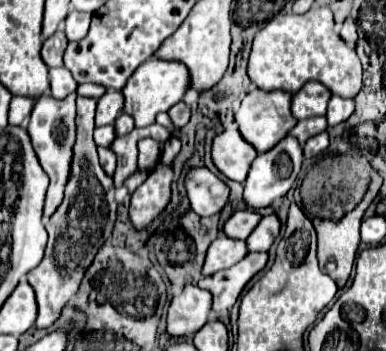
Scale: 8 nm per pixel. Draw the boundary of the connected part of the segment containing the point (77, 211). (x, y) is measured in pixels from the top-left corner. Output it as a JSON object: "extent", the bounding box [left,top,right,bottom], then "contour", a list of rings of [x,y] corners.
{"extent":[28,97,116,329],"contour":[[[80,97],[76,99],[78,105],[78,141],[74,143],[74,161],[70,165],[70,181],[66,183],[66,193],[62,199],[62,205],[54,211],[54,215],[46,221],[48,231],[48,247],[44,253],[44,259],[38,267],[34,267],[28,273],[28,283],[32,285],[36,293],[38,303],[38,319],[36,327],[44,329],[50,327],[64,307],[66,301],[76,293],[86,265],[96,257],[98,249],[102,247],[104,239],[112,233],[114,221],[116,221],[116,189],[112,183],[112,177],[108,177],[96,155],[96,143],[92,139],[94,131],[94,109],[96,99]]]}

